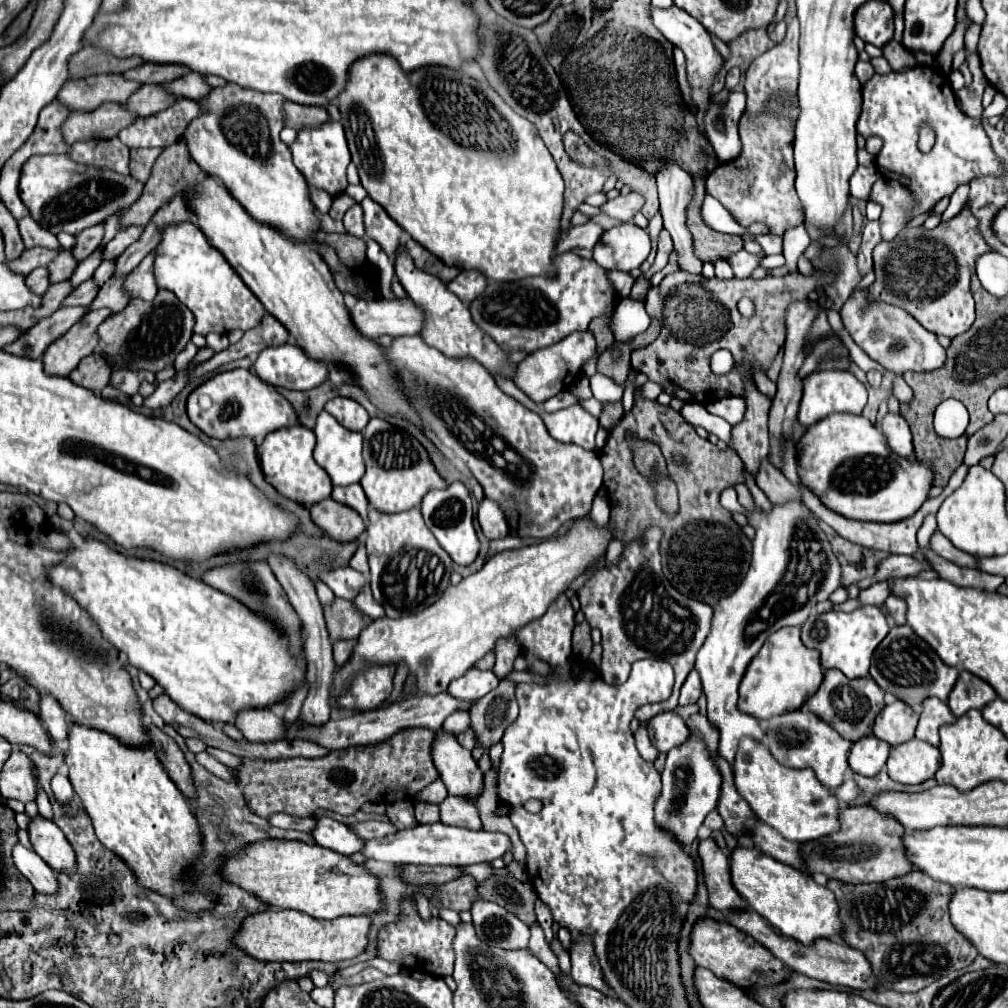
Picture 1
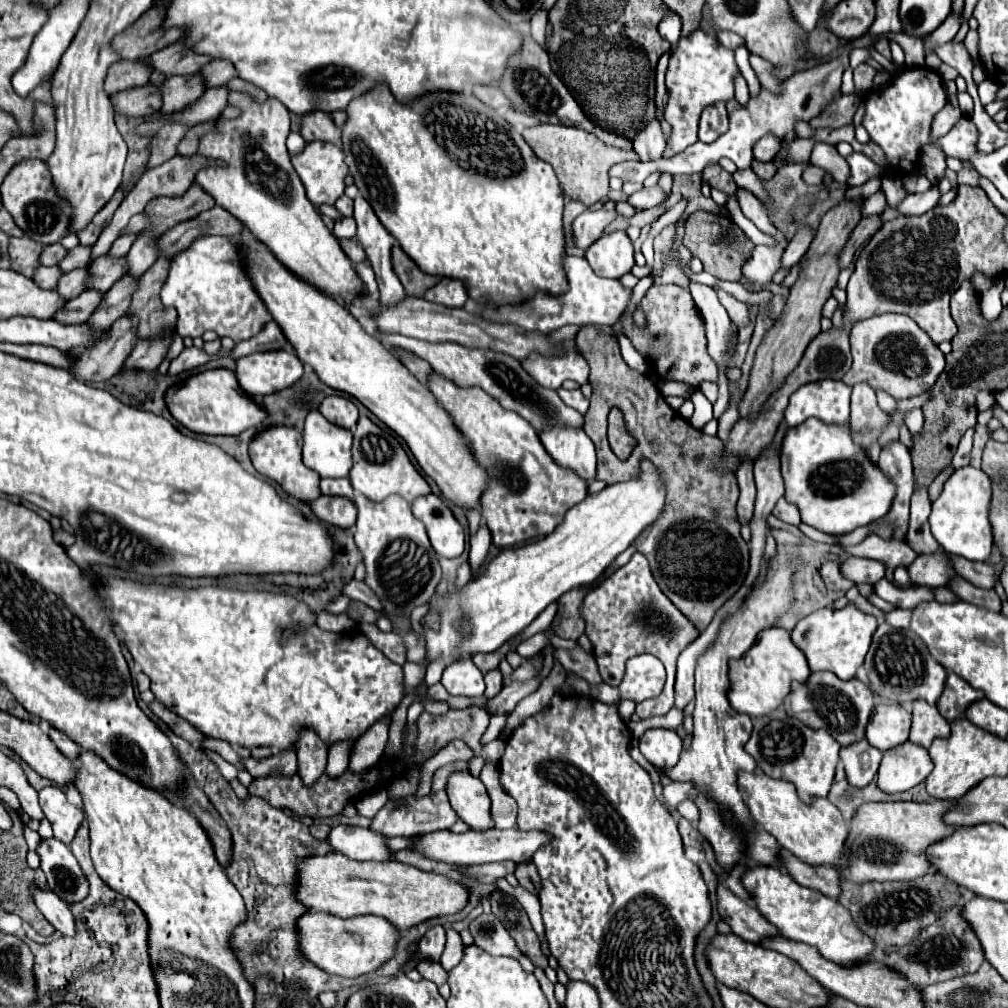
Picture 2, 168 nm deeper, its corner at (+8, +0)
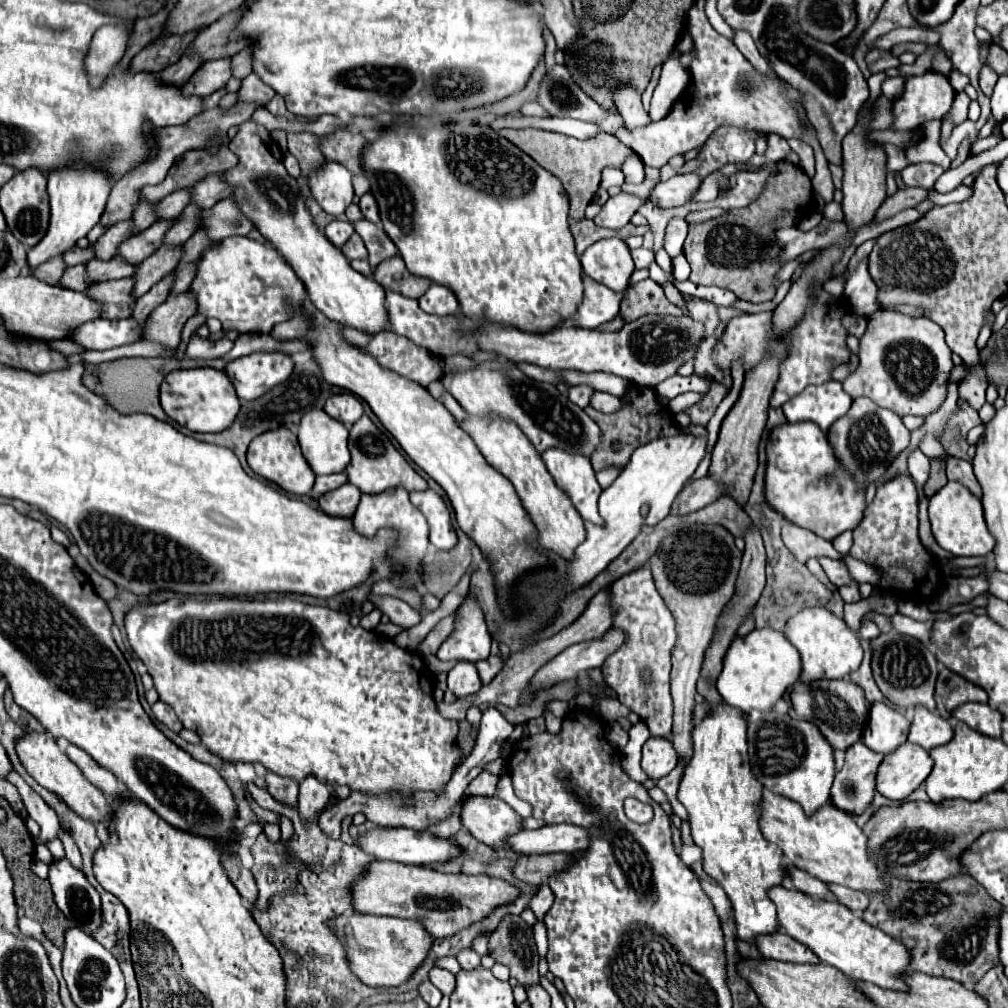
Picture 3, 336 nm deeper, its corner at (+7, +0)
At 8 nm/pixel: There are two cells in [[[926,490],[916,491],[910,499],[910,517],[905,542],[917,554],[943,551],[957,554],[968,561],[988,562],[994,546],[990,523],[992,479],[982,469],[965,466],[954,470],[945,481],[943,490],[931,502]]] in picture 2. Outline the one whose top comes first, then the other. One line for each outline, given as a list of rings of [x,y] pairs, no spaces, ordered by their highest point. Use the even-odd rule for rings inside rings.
[[[960,467],[947,478],[939,497],[932,502],[929,515],[931,533],[943,553],[957,554],[968,561],[989,561],[994,546],[990,523],[992,496],[992,479],[980,468]]]
[[[926,490],[916,491],[910,499],[910,517],[905,542],[917,554],[932,554],[940,552],[937,539],[933,537],[929,524],[929,515],[932,511]]]

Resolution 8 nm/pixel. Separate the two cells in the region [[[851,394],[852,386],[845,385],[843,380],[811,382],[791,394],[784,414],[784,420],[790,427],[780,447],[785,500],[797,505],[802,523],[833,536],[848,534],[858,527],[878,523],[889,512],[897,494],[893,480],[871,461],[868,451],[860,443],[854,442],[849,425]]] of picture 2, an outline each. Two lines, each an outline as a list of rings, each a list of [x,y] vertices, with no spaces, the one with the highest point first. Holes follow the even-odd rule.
[[[825,379],[803,385],[791,394],[784,420],[790,428],[807,418],[832,424],[848,423],[851,394],[852,386],[845,385],[843,380]]]
[[[807,418],[804,423],[788,429],[780,450],[785,500],[797,505],[802,523],[826,534],[844,535],[858,527],[878,523],[889,512],[897,494],[896,485],[871,461],[868,451],[860,443],[854,442],[849,422],[832,424],[817,418]]]

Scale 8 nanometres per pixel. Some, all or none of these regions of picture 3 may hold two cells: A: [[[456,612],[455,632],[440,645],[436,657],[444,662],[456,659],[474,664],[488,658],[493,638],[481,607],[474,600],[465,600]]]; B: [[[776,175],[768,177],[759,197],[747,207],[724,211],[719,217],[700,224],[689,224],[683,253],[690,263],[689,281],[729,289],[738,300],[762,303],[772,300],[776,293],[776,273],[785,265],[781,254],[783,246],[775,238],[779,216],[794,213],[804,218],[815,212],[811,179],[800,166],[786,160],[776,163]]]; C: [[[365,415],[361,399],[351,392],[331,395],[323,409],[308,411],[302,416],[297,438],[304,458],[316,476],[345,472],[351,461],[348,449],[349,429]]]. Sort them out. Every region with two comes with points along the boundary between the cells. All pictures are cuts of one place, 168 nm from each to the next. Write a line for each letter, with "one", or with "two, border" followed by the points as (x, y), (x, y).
A: one
B: one
C: two, border (323, 409), (335, 418), (348, 430)

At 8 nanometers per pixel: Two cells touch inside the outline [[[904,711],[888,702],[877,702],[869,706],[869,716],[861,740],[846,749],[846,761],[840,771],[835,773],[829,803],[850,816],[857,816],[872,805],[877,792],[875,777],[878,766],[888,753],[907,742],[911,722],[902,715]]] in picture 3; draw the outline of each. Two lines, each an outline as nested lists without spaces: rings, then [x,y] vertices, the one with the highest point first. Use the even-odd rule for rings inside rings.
[[[877,702],[869,706],[862,742],[866,747],[887,755],[907,742],[911,722],[902,715],[904,711],[888,702]]]
[[[858,740],[849,749],[846,749],[845,753],[846,761],[844,761],[844,766],[835,773],[829,803],[838,808],[839,811],[844,811],[850,816],[857,816],[864,813],[866,808],[873,803],[877,792],[875,777],[878,766],[884,760],[885,755],[872,751],[872,749],[864,745],[862,740]]]

